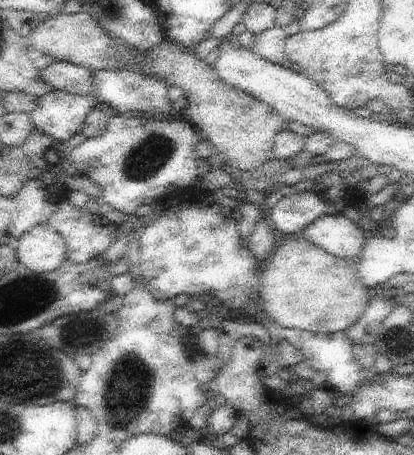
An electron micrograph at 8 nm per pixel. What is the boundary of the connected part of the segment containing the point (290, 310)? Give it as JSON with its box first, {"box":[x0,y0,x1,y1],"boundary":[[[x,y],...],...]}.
{"box":[261,236,374,333],"boundary":[[[279,236],[273,255],[261,261],[263,309],[277,323],[313,333],[347,332],[368,310],[374,294],[364,286],[358,262],[340,258],[302,236]]]}

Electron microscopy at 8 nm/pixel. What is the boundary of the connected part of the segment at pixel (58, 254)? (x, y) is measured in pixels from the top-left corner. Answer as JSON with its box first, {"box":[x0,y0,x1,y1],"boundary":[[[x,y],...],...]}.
{"box":[16,225,69,273],"boundary":[[[36,225],[16,243],[21,270],[31,273],[53,271],[69,258],[64,237],[50,225]]]}

